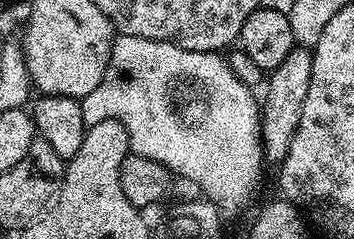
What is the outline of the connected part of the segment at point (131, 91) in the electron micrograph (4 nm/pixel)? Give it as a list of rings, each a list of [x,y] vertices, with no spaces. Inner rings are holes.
[[[118,36],[113,42],[109,66],[99,83],[99,87],[95,87],[95,91],[91,91],[91,95],[87,95],[81,101],[81,106],[83,107],[83,119],[86,126],[103,123],[103,119],[115,119],[119,123],[123,123],[123,127],[127,127],[130,150],[143,155],[147,159],[155,159],[155,163],[165,163],[176,176],[178,173],[179,176],[186,177],[191,184],[198,185],[201,188],[198,190],[202,194],[212,195],[215,198],[222,218],[229,219],[229,217],[236,215],[237,209],[243,208],[252,199],[253,192],[256,191],[257,184],[260,183],[263,175],[263,163],[266,164],[267,161],[265,153],[262,151],[261,105],[258,98],[256,101],[253,93],[254,90],[249,85],[242,83],[235,76],[234,72],[231,71],[228,60],[220,52],[204,53],[194,49],[185,49],[181,45],[172,45],[170,41]]]

